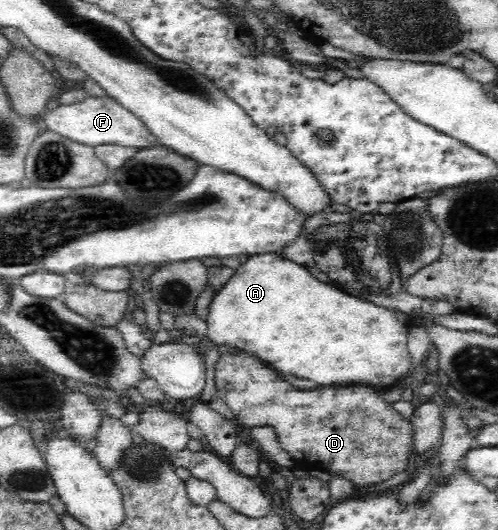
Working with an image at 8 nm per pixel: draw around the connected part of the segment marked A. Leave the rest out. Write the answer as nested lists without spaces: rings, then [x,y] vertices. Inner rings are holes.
[[[269,252],[265,254],[251,254],[244,264],[240,264],[234,270],[233,276],[225,282],[221,289],[215,293],[213,301],[209,304],[207,310],[207,331],[206,337],[213,342],[215,346],[227,345],[231,348],[244,348],[253,351],[257,355],[261,355],[261,359],[265,359],[273,368],[285,372],[285,374],[293,374],[297,378],[307,378],[307,380],[315,380],[321,382],[321,386],[327,386],[329,382],[343,382],[343,380],[363,380],[369,384],[383,384],[384,389],[394,386],[397,380],[406,377],[406,373],[412,365],[412,359],[408,349],[408,333],[410,327],[414,324],[413,319],[405,315],[399,309],[391,309],[390,307],[379,306],[369,302],[350,296],[319,282],[317,278],[313,278],[307,268],[291,262],[277,252]]]

